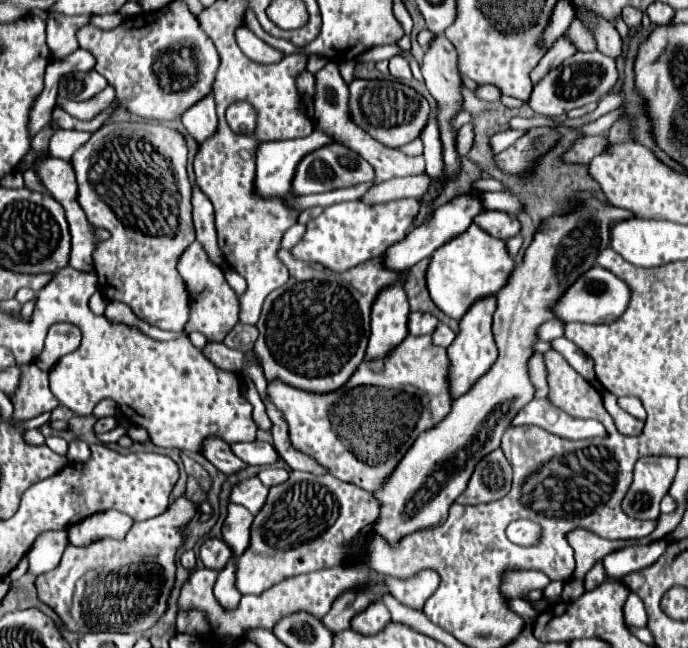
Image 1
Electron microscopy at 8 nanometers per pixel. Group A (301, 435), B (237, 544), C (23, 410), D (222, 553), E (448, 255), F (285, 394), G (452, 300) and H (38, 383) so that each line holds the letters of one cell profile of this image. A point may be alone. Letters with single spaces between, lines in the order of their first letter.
A F
B
C H
D
E G

